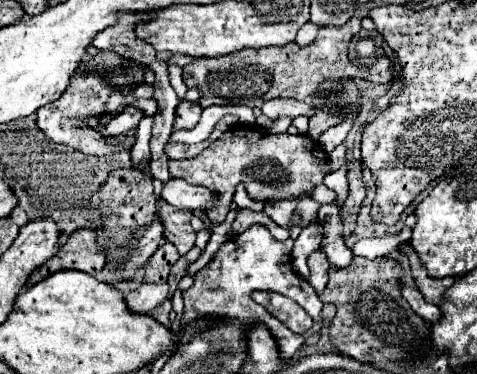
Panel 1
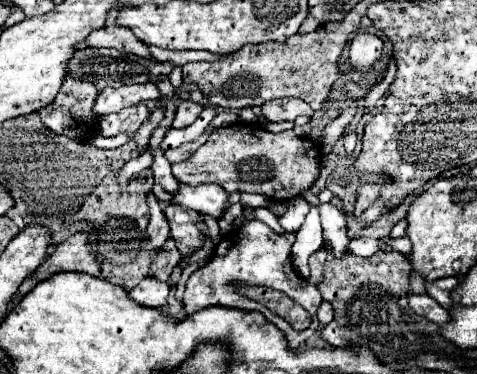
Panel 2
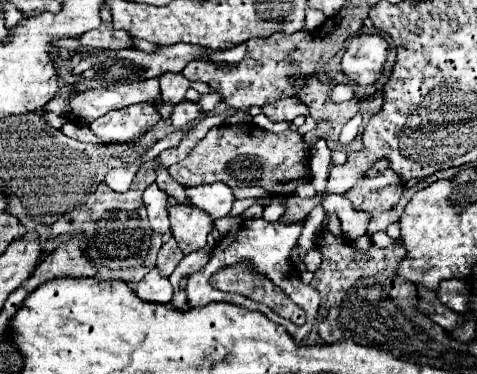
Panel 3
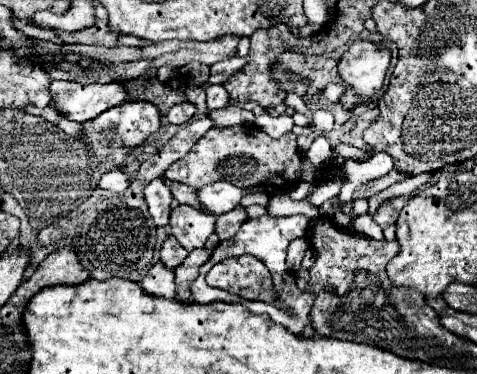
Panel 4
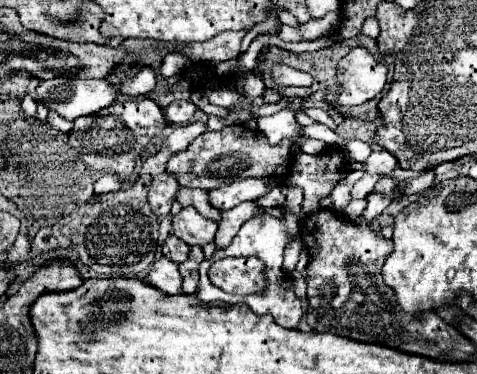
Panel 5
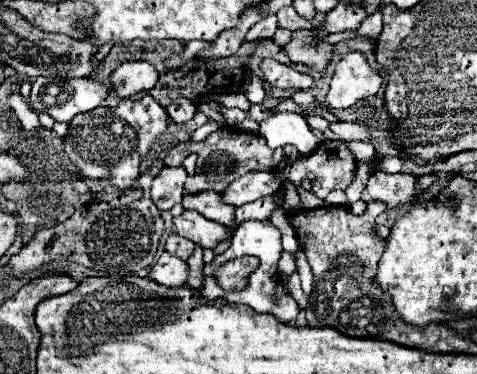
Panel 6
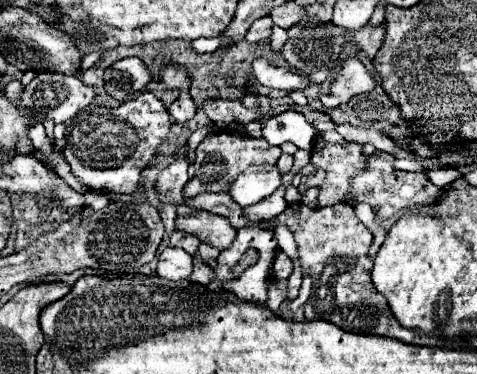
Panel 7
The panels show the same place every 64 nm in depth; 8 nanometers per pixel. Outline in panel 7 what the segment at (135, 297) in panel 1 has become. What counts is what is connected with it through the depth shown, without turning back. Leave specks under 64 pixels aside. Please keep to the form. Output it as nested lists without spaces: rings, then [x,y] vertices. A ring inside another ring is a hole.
[[[164,248],[158,256],[156,274],[166,280],[182,280],[192,274],[192,256],[182,248]]]

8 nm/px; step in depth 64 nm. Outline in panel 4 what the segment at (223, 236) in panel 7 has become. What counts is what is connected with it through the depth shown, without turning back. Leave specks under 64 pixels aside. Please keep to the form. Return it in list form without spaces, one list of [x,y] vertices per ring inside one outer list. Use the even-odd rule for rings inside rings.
[[[178,206],[170,214],[172,234],[188,252],[204,246],[204,242],[214,234],[214,224],[216,216],[210,212],[200,212],[192,206]]]

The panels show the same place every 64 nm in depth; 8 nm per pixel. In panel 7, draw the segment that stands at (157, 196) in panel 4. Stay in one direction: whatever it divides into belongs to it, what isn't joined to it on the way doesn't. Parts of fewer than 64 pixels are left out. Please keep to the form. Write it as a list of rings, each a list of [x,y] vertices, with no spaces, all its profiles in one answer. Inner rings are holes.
[[[188,154],[182,158],[176,158],[168,168],[164,168],[158,174],[156,186],[160,192],[162,202],[172,202],[172,204],[182,204],[182,188],[188,182]]]

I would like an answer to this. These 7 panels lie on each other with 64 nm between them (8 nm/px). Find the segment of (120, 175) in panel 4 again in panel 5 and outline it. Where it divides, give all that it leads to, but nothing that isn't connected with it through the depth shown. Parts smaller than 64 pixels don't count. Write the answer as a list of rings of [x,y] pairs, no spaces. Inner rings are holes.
[[[104,174],[96,184],[94,184],[94,192],[102,194],[102,192],[112,192],[120,188],[120,178],[116,174]]]

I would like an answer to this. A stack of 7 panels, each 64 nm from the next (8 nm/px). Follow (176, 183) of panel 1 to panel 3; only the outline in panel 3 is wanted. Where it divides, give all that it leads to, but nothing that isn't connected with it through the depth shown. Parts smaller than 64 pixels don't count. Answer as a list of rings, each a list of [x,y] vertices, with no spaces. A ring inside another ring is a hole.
[[[214,182],[214,184],[204,184],[196,188],[188,188],[188,198],[192,204],[204,212],[208,212],[214,218],[222,218],[230,214],[230,208],[234,204],[234,192],[226,184]]]

